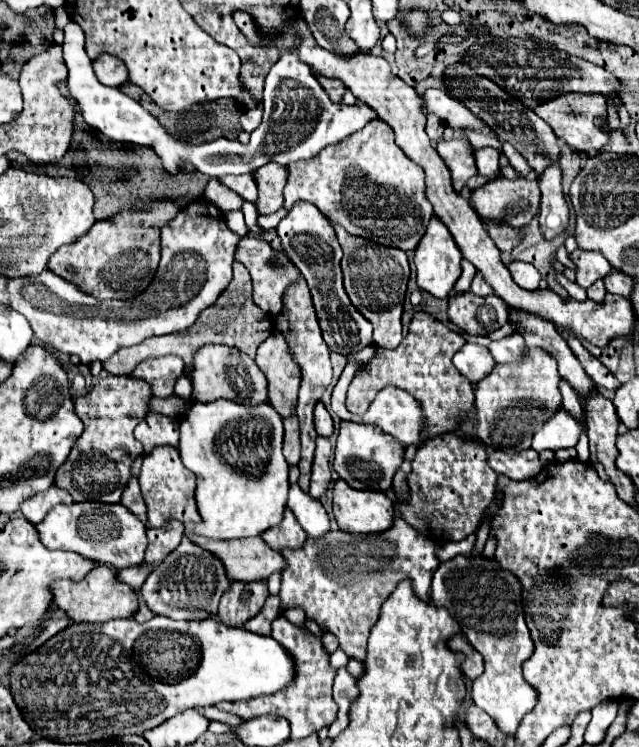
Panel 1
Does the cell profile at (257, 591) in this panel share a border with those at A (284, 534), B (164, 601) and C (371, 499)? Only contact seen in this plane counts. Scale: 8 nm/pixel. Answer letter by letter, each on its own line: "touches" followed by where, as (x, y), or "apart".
A: apart
B: touches (222, 596)
C: apart

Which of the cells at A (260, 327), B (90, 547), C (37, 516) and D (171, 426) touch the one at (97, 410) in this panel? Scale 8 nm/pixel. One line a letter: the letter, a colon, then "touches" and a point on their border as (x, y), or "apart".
A: touches (121, 375)
B: touches (97, 501)
C: touches (65, 490)
D: touches (134, 430)

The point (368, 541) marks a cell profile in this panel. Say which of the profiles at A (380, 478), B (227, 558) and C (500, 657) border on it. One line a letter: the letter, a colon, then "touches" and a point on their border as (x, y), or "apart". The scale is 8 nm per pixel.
A: apart
B: touches (285, 560)
C: touches (431, 580)

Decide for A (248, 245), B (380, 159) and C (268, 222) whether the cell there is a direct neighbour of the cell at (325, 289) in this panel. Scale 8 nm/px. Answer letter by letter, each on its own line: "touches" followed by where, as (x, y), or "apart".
A: touches (293, 263)
B: touches (314, 205)
C: touches (281, 219)

